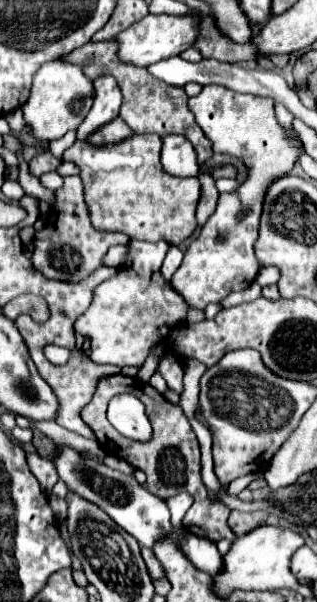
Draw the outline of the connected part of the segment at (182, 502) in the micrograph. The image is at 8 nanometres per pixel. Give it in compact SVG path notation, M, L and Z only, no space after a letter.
M183 492L183 494L177 494L177 496L173 496L173 498L167 498L165 502L167 502L169 510L171 510L171 522L173 522L173 526L177 526L177 530L185 530L185 528L181 526L181 520L183 520L185 512L191 508L193 498L191 498L187 492Z

